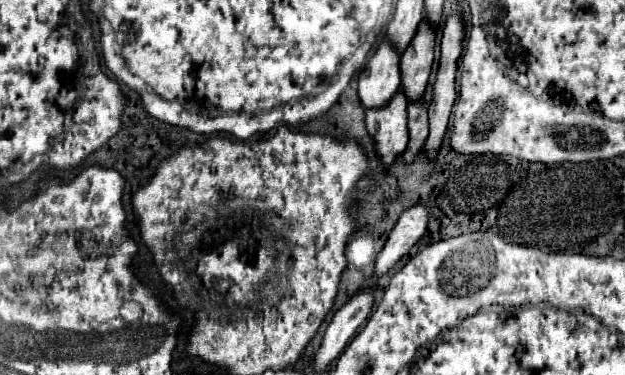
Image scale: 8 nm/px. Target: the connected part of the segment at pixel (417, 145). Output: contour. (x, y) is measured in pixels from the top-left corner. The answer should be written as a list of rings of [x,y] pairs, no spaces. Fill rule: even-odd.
[[[423,102],[407,106],[407,128],[409,128],[409,144],[405,148],[403,160],[405,160],[405,164],[411,164],[417,158],[417,154],[421,152],[421,148],[427,140],[427,132],[429,132],[427,106]]]

